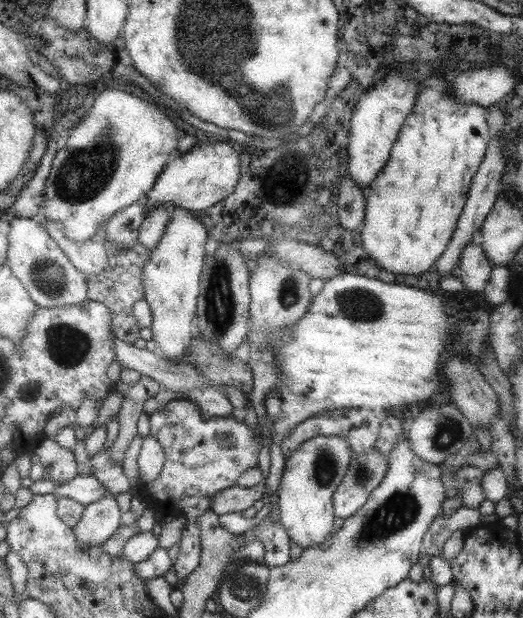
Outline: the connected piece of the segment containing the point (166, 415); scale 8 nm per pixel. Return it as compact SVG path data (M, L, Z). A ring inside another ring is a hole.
M172 400L164 409L154 411L150 417L150 433L153 435L164 448L167 460L164 467L164 472L160 474L160 478L156 482L142 483L140 476L140 468L138 468L137 459L129 460L124 457L121 463L122 473L131 479L133 482L140 482L140 488L148 493L148 503L156 505L160 509L174 509L180 515L187 517L188 528L184 531L181 543L179 544L179 554L173 568L178 573L179 583L182 585L191 577L201 564L203 554L203 536L199 519L207 511L212 510L212 506L216 494L220 491L235 487L239 483L240 474L244 471L254 468L257 465L258 451L260 451L260 432L256 426L255 431L244 425L241 419L235 413L234 416L228 417L210 417L207 421L202 417L200 407L190 400Z

